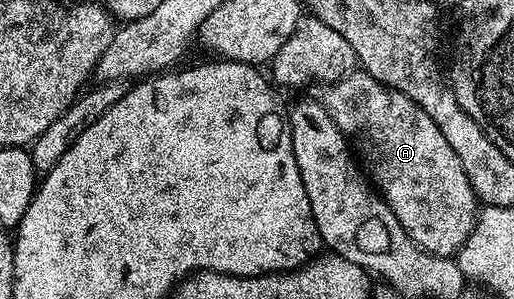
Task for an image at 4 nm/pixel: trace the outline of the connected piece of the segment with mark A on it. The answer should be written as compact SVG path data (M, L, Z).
M356 69L349 75L328 83L322 88L321 102L323 108L333 117L337 129L346 135L358 152L357 159L368 180L376 191L382 195L389 209L401 221L405 233L418 247L434 255L458 256L465 245L469 233L475 228L477 218L477 200L465 169L461 169L461 160L453 153L449 141L441 134L441 129L405 93L392 91L381 81L369 77L366 71Z

